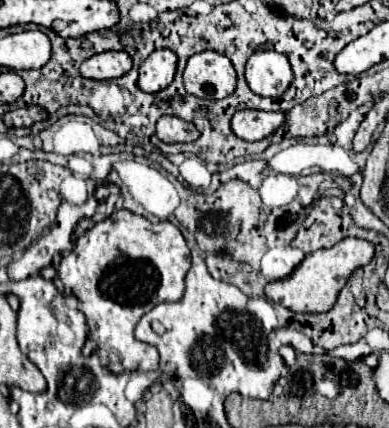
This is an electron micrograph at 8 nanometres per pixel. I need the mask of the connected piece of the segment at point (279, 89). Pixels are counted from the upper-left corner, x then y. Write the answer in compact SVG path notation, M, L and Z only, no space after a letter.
M258 50L246 62L246 82L258 96L276 98L284 94L292 78L288 58L274 50Z

